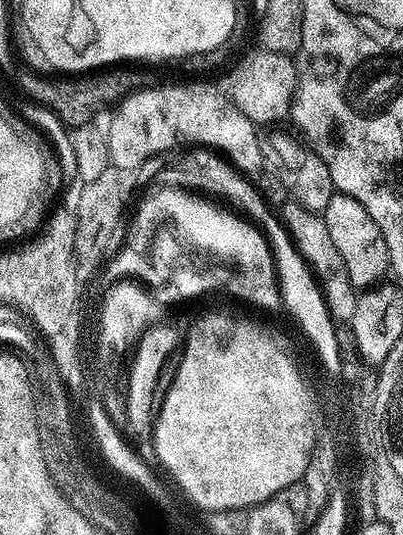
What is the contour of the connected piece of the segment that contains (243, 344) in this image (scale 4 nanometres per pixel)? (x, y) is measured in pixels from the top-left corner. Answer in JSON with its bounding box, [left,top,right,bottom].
[154,313,315,510]

